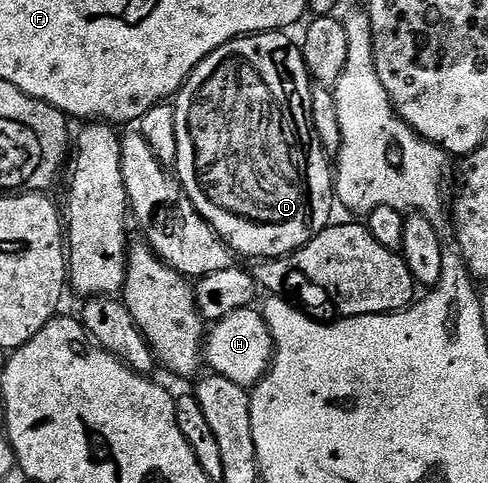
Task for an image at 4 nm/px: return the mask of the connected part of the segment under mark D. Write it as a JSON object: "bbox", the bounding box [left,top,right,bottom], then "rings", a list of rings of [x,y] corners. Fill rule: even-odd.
{"bbox":[175,32,335,261],"rings":[[[259,32],[251,36],[240,36],[237,40],[227,42],[211,53],[187,78],[181,91],[175,97],[175,142],[177,143],[177,163],[175,175],[185,189],[185,195],[199,210],[199,214],[213,229],[219,233],[221,239],[227,241],[238,257],[253,256],[254,261],[279,260],[298,252],[315,234],[329,227],[334,219],[335,209],[335,172],[331,167],[330,157],[321,149],[321,144],[313,134],[313,119],[309,116],[309,107],[313,97],[314,85],[305,59],[301,53],[298,41],[292,40],[289,34],[280,32]]]}

